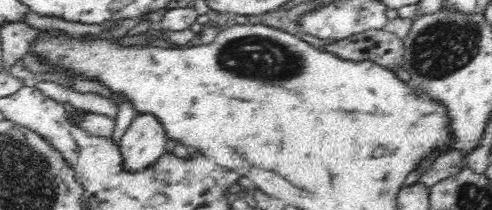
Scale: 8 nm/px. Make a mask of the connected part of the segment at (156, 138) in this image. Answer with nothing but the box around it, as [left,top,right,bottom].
[122,111,168,169]

